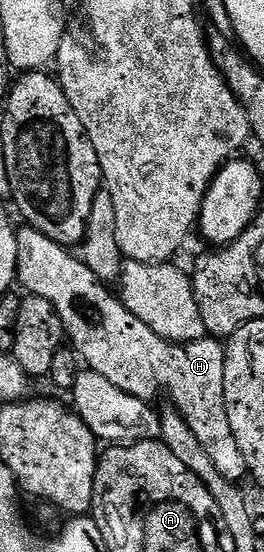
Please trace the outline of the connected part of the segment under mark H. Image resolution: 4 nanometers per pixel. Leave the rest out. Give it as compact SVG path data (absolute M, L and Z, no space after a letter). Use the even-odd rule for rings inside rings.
M23 225L21 229L17 231L18 235L18 276L16 279L17 285L23 286L23 291L26 294L35 294L40 296L44 300L48 300L48 304L52 304L52 308L56 308L56 312L60 316L60 320L64 324L66 329L66 337L69 345L78 354L79 359L89 369L100 372L100 376L104 376L104 380L108 380L108 384L112 384L116 388L120 388L120 392L128 392L128 396L136 396L140 400L144 400L148 403L155 401L154 397L158 393L167 394L170 397L169 405L173 409L178 410L184 416L184 420L188 424L188 428L192 428L192 432L196 432L196 440L200 440L200 444L204 448L204 452L208 452L208 456L212 460L212 464L216 464L216 472L220 472L220 476L224 476L229 482L238 484L241 483L241 478L247 477L248 471L246 468L246 461L244 456L240 452L240 448L236 444L236 436L232 436L232 424L228 424L228 408L226 407L226 401L224 400L224 364L226 363L226 347L217 338L211 338L209 336L202 339L198 339L195 342L188 342L179 344L176 342L168 342L162 339L148 326L144 324L144 321L140 320L134 314L130 313L130 310L122 302L121 297L110 295L111 287L103 284L101 280L97 278L91 270L82 261L81 257L77 253L71 252L67 247L56 244L56 240L48 240L48 236L44 236L44 232L39 230L33 230L28 225Z

